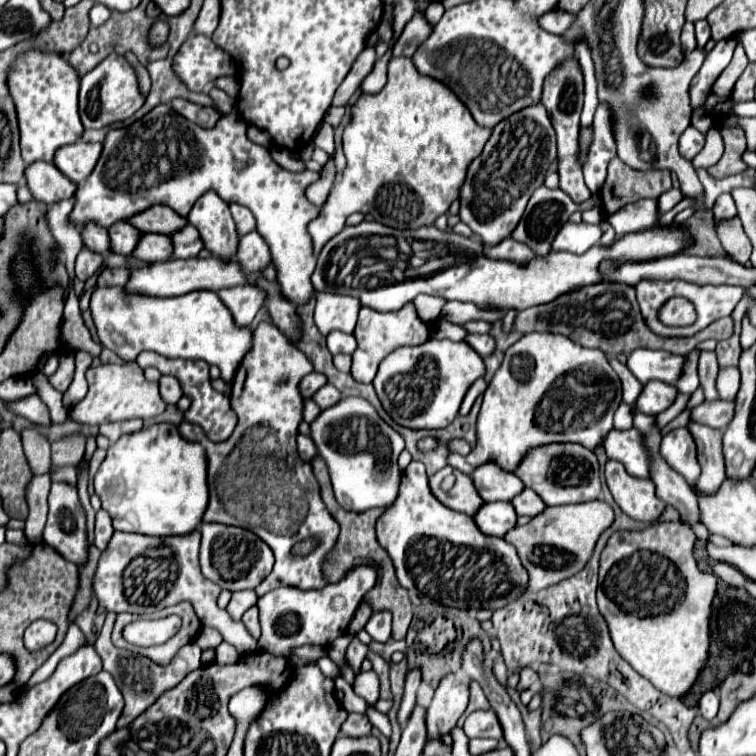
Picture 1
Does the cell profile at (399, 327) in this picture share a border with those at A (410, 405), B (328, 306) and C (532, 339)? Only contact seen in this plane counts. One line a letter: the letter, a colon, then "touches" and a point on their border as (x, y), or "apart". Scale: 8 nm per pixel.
A: touches (393, 351)
B: touches (357, 319)
C: apart

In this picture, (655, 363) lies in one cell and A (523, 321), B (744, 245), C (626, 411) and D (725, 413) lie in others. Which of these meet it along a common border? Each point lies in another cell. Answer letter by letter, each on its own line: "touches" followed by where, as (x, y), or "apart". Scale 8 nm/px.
A: touches (657, 349)
B: apart
C: apart
D: apart

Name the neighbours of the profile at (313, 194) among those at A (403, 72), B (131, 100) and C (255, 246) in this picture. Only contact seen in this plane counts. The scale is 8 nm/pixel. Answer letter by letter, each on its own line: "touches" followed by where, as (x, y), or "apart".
A: touches (328, 194)
B: apart
C: apart

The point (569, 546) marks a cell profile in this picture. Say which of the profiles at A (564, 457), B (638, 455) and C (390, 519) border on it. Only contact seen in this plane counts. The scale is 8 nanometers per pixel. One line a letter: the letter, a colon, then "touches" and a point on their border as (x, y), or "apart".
A: touches (573, 503)
B: apart
C: touches (520, 559)

